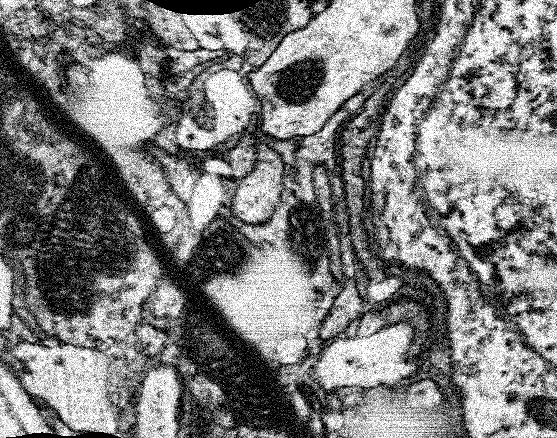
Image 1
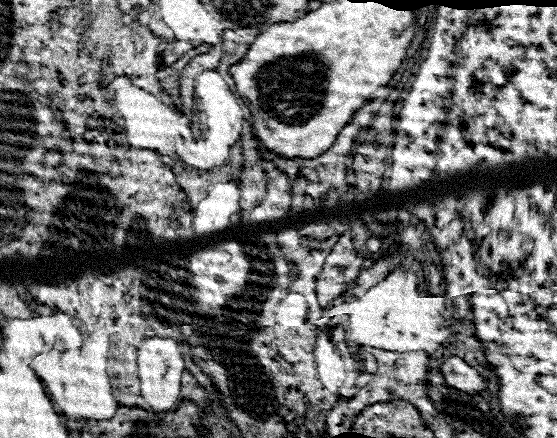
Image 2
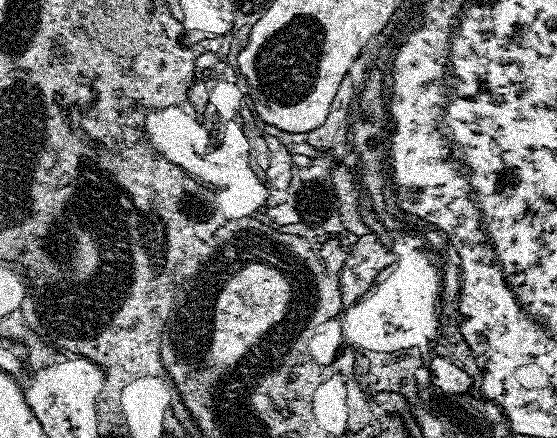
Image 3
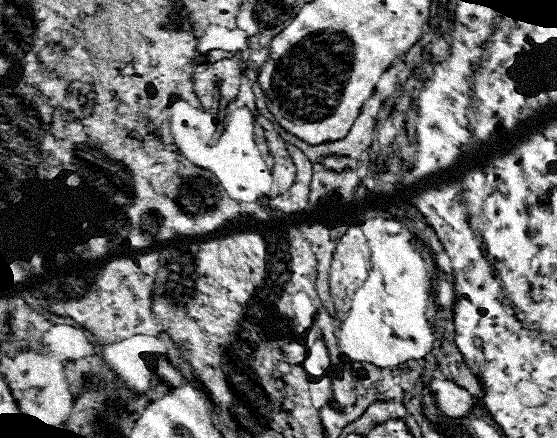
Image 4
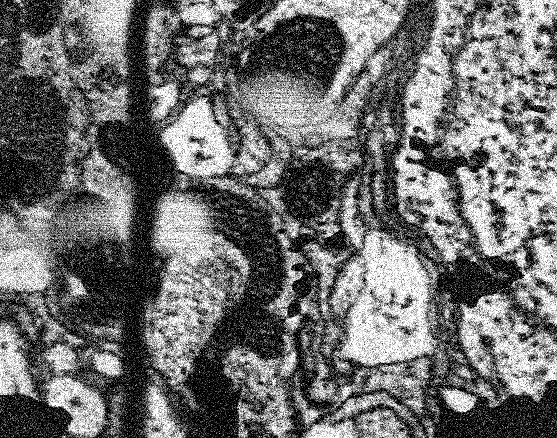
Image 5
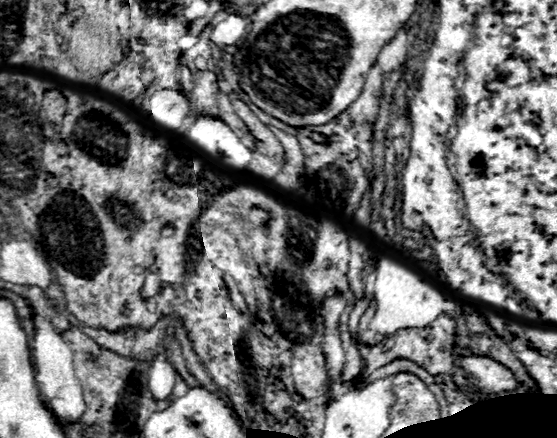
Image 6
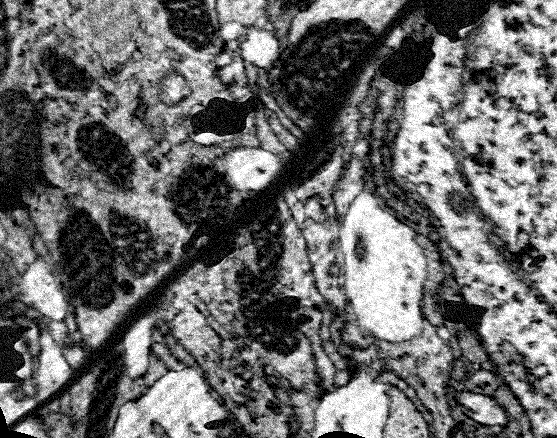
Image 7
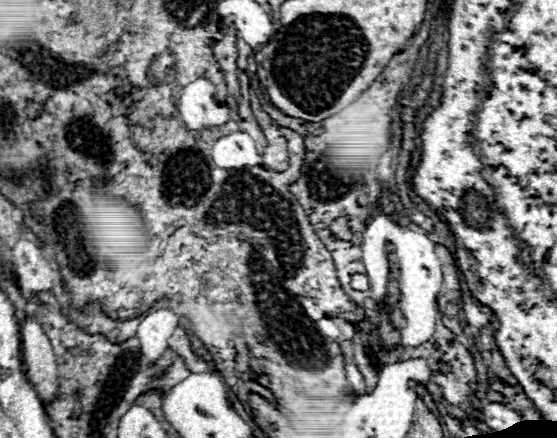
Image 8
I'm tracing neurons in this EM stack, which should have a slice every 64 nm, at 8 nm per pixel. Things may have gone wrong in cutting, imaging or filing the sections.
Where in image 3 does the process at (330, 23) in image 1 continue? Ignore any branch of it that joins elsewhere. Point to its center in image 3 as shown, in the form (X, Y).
(295, 55)

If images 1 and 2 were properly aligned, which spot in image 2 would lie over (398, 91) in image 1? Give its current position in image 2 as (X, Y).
(402, 108)

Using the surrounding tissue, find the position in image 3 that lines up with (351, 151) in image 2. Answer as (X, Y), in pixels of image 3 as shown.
(344, 122)

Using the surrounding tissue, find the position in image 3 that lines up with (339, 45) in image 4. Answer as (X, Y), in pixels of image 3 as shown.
(317, 25)

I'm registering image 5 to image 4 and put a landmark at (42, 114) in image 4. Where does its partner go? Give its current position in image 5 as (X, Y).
(68, 96)

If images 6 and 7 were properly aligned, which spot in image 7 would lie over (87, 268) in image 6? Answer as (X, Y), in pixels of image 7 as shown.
(100, 301)

